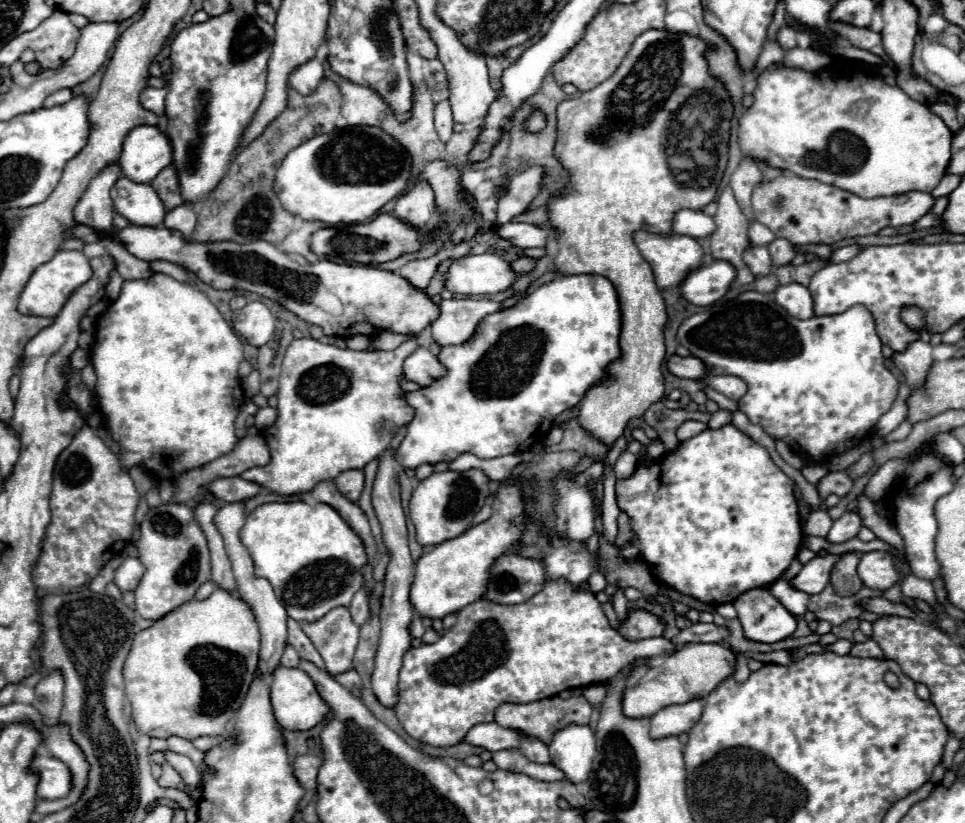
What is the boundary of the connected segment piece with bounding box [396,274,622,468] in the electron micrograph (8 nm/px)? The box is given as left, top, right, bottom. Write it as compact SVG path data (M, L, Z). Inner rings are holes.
M594 274L560 276L538 286L516 306L486 316L472 340L460 346L444 346L440 350L438 358L448 370L444 378L428 388L406 394L416 416L408 424L396 460L404 468L418 468L420 464L452 462L456 454L460 456L464 452L484 460L528 452L534 444L544 442L550 422L558 414L578 406L592 386L606 380L606 366L622 356L620 328L618 292L608 278Z

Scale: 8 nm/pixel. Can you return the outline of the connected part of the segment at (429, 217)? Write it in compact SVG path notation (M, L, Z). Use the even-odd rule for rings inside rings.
M424 178L418 180L406 194L402 194L396 200L394 214L400 220L410 222L412 226L418 226L418 228L426 228L434 224L436 204L434 204L434 190L430 188L430 184Z

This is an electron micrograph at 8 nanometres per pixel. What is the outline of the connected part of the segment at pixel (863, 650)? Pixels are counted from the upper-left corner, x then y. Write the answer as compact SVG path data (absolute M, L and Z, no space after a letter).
M866 640L864 644L854 644L850 654L858 658L882 658L882 652L874 640Z

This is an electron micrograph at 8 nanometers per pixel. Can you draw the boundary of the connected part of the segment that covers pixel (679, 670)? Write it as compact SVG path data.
M684 644L672 656L642 672L624 692L624 714L632 718L654 716L670 704L686 704L694 698L706 698L720 682L736 672L736 654L724 644Z

